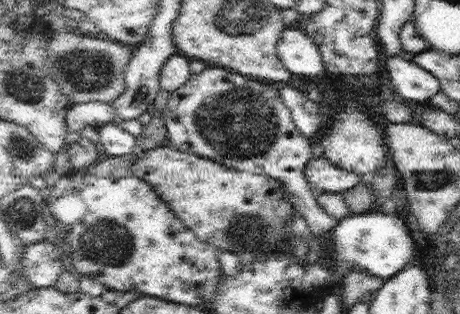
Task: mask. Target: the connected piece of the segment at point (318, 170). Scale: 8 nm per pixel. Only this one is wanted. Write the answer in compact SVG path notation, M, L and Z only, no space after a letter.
M325 154L323 156L314 157L307 168L307 178L313 187L321 187L324 193L345 193L359 183L373 183L376 174L360 175L356 172L346 172L346 169L334 166Z

